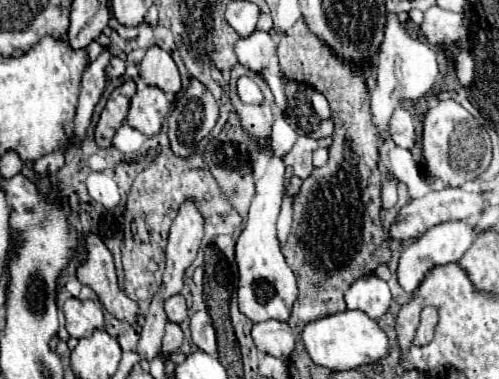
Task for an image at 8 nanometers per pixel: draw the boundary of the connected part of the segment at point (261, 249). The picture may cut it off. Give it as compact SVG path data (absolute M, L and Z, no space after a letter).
M260 151L251 155L251 162L256 181L256 195L249 209L245 229L241 231L235 247L237 267L239 267L239 311L247 315L253 323L263 323L269 319L289 321L291 307L297 299L297 285L295 285L295 275L291 273L279 249L279 241L275 233L275 223L283 199L285 165L279 157L268 157Z

